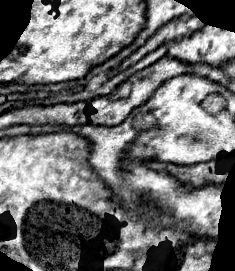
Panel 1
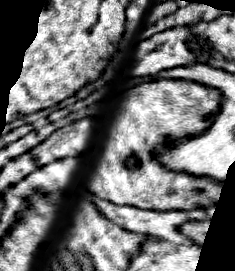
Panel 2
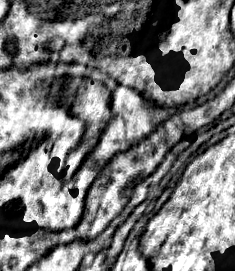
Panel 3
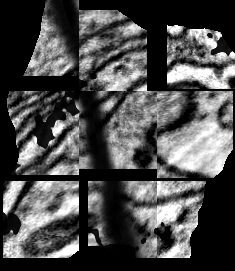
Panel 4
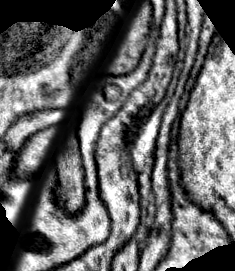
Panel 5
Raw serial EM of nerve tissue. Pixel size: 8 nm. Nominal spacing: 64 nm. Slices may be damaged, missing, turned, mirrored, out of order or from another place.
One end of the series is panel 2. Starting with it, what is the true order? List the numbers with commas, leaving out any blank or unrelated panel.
2, 4, 5, 3, 1

